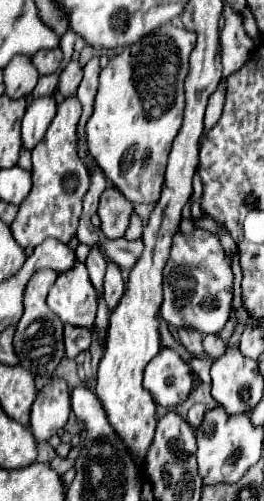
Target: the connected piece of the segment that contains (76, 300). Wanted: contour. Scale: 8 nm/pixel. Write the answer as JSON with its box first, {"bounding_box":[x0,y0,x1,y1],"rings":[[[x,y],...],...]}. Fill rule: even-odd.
{"bounding_box":[47,263,97,329],"rings":[[[77,263],[69,273],[59,273],[49,291],[47,305],[63,323],[87,329],[93,327],[97,299],[83,263]]]}

